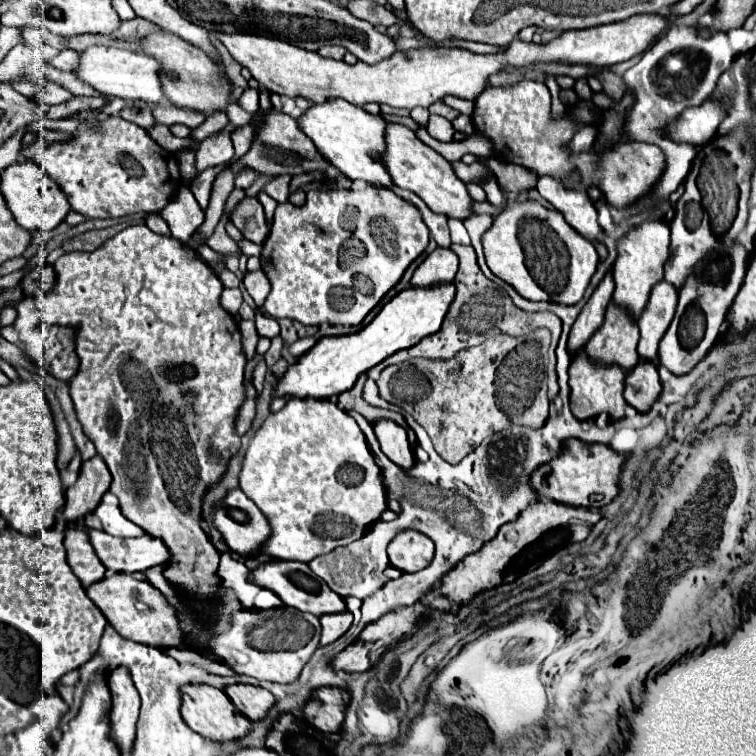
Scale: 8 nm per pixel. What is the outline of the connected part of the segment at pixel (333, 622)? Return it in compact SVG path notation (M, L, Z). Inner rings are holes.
M342 612L342 616L326 614L326 616L320 616L320 624L322 624L320 646L328 646L348 632L348 628L352 626L352 616L350 612Z

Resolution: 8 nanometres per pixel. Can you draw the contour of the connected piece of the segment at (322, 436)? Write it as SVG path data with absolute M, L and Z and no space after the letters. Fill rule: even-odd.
M292 398L280 412L266 418L248 446L240 472L240 490L254 500L270 520L272 534L262 552L280 560L310 562L338 546L348 546L360 540L368 526L378 522L380 514L388 508L386 486L380 480L380 468L368 450L364 432L352 416L328 398Z

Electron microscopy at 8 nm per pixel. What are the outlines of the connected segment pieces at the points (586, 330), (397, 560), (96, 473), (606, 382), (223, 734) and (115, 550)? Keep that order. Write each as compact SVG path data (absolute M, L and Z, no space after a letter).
M606 274L604 280L600 282L600 286L596 288L596 292L586 302L582 314L576 318L576 322L570 330L570 336L568 336L568 354L570 356L578 354L578 350L582 350L586 346L586 342L590 340L590 336L602 326L606 306L610 304L612 292L614 292L612 274Z
M414 530L400 532L388 546L390 564L402 572L418 572L434 558L434 542Z
M96 454L84 462L76 484L66 490L66 504L62 510L64 524L82 522L90 512L94 512L102 494L110 488L110 482L112 476L102 456Z
M580 352L578 356L574 356L572 364L570 364L570 410L572 414L578 418L578 420L594 420L596 416L600 414L608 414L610 422L616 422L616 420L622 420L626 416L626 400L622 396L624 392L624 370L618 368L618 366L600 366L600 364L594 364L588 360L588 356L584 352Z
M186 684L182 688L182 718L184 722L200 736L212 740L212 742L230 742L230 740L240 740L250 734L252 722L242 716L234 704L230 704L230 698L212 686L194 686Z
M82 524L72 528L80 528L90 534L90 542L96 550L96 556L110 572L126 572L126 574L144 572L152 566L166 564L168 560L166 546L150 536L116 538L102 530L90 530Z

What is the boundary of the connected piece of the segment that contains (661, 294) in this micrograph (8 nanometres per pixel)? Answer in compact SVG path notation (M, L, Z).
M660 282L658 286L652 288L648 306L638 320L638 328L640 328L638 354L646 362L656 364L658 360L658 342L674 318L676 302L678 302L676 296L678 294L674 286L668 282Z

